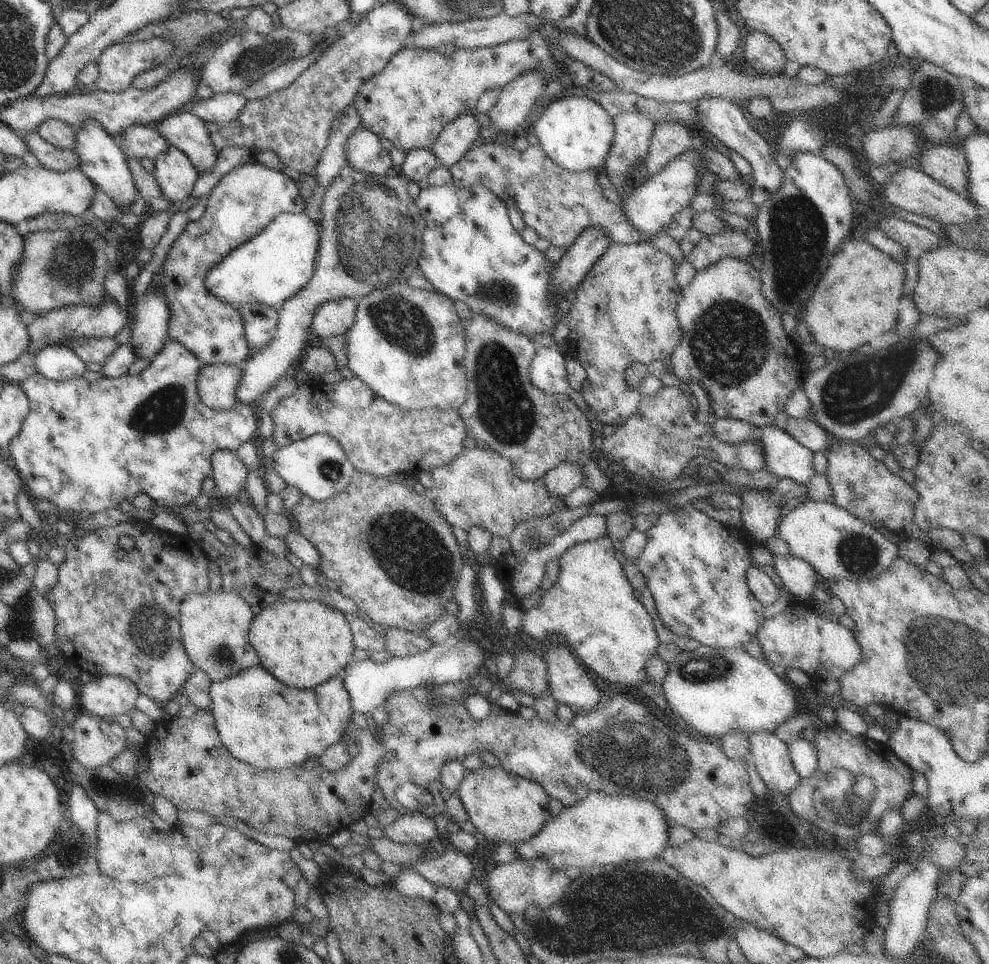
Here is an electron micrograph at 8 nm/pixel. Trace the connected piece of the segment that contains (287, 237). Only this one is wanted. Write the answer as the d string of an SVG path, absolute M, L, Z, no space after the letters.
M304 211L281 213L257 236L216 264L205 277L205 288L220 303L231 305L236 311L249 303L276 309L301 292L312 279L322 230Z

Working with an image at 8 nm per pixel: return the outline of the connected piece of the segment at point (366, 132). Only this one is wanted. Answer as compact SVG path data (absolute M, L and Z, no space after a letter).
M360 125L357 130L352 132L352 136L348 138L346 145L348 149L348 163L356 170L364 173L374 174L374 175L387 175L388 170L393 168L393 162L390 154L390 150L386 151L381 146L381 139L371 132L370 129L365 128Z

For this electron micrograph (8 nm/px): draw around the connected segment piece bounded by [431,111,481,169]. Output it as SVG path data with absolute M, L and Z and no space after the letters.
M466 112L448 124L436 138L431 152L436 158L438 166L447 166L451 169L481 141L480 124L474 116Z

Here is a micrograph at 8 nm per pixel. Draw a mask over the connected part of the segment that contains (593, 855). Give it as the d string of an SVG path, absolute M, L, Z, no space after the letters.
M593 791L558 816L550 816L536 837L514 846L520 861L543 859L554 869L619 866L661 857L670 845L670 828L662 810L648 800Z

